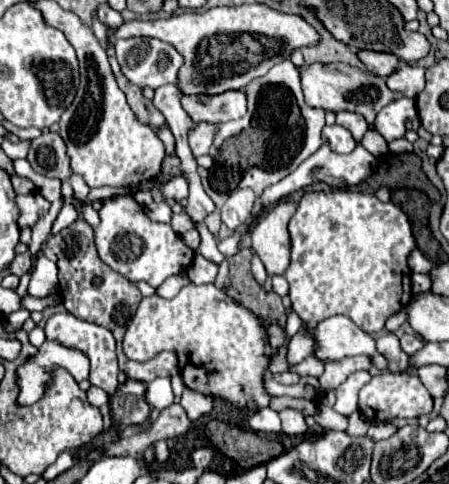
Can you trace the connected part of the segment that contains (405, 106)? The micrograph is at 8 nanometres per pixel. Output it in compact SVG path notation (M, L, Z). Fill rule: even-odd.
M400 98L384 106L384 110L380 110L374 126L388 142L392 142L406 134L406 122L414 120L416 114L416 100Z

